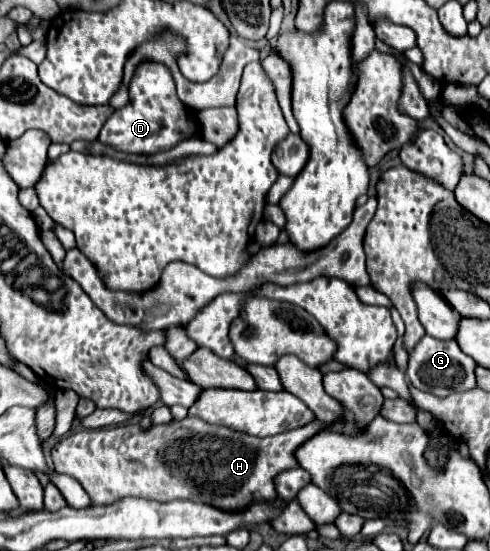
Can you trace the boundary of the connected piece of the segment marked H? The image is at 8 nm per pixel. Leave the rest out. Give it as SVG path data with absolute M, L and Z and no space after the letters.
M186 416L184 420L172 420L168 424L152 424L148 430L142 430L138 424L82 430L60 440L52 448L52 460L54 470L74 476L96 506L114 504L120 498L136 496L158 502L202 500L204 504L214 504L214 508L246 508L250 500L274 500L274 476L288 468L298 468L294 458L296 448L312 438L318 430L322 430L322 426L322 422L314 420L302 428L282 432L278 436L258 438L244 432L234 432L226 426L206 424L194 416Z

